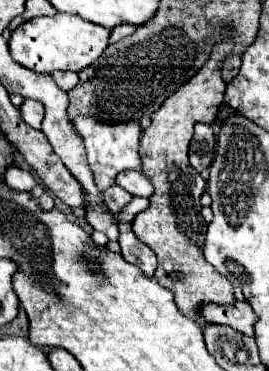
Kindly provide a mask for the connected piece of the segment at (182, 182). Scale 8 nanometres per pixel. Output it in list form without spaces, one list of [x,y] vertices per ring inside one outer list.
[[[225,29],[221,41],[215,43],[211,57],[201,67],[201,71],[197,71],[193,79],[189,79],[181,89],[177,89],[169,99],[165,99],[165,103],[153,113],[151,125],[141,133],[141,169],[151,179],[155,193],[149,197],[151,205],[145,211],[137,213],[131,223],[137,239],[147,243],[147,247],[157,255],[155,279],[175,293],[177,309],[185,317],[195,319],[201,327],[209,325],[201,317],[201,305],[235,303],[233,285],[203,257],[207,223],[203,221],[199,199],[205,191],[205,181],[189,165],[187,157],[195,123],[199,121],[211,125],[221,109],[227,85],[221,77],[221,63],[227,55],[233,53],[235,47],[235,41],[229,33],[231,29]]]

